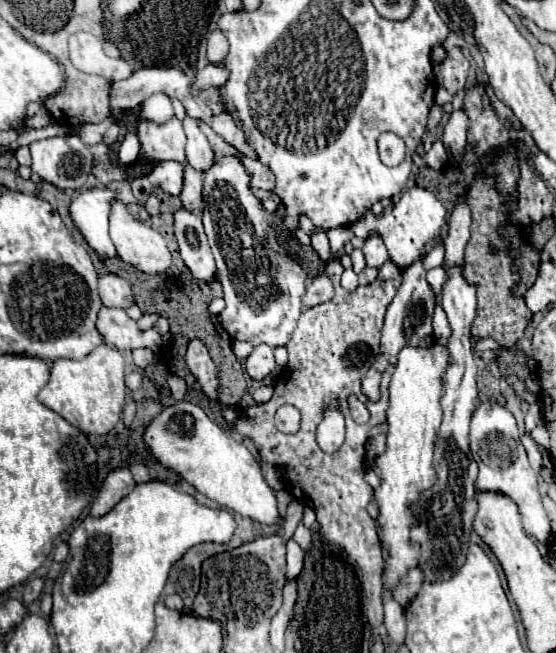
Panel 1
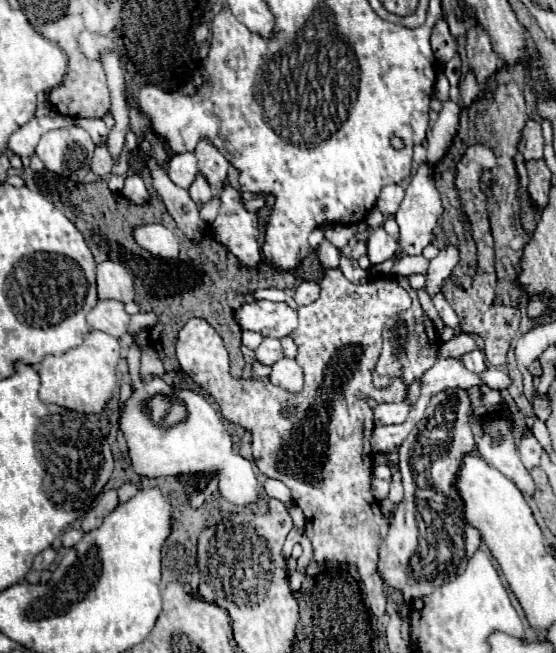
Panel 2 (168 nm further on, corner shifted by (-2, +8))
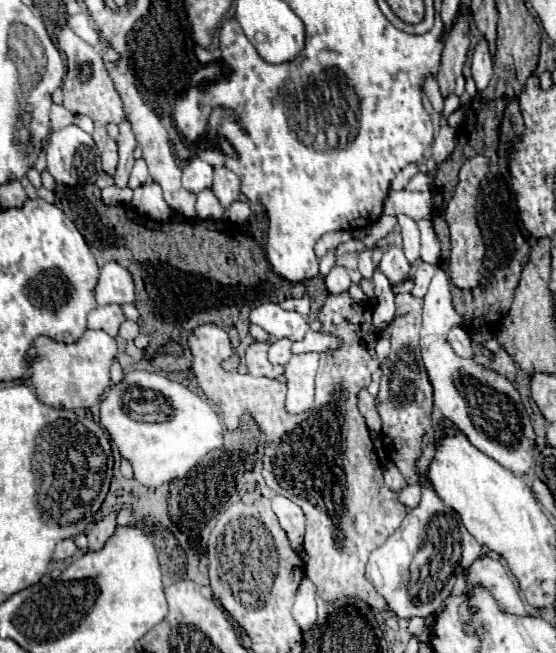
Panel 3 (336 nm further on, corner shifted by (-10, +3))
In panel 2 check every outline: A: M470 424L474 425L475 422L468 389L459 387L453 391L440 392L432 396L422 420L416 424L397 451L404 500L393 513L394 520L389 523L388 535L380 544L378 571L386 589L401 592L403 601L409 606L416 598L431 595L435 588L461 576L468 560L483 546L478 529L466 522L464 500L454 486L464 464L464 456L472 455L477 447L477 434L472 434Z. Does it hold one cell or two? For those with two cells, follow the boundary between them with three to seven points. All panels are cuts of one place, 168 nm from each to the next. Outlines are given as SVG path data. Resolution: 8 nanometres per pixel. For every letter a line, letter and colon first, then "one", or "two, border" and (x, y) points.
A: one

